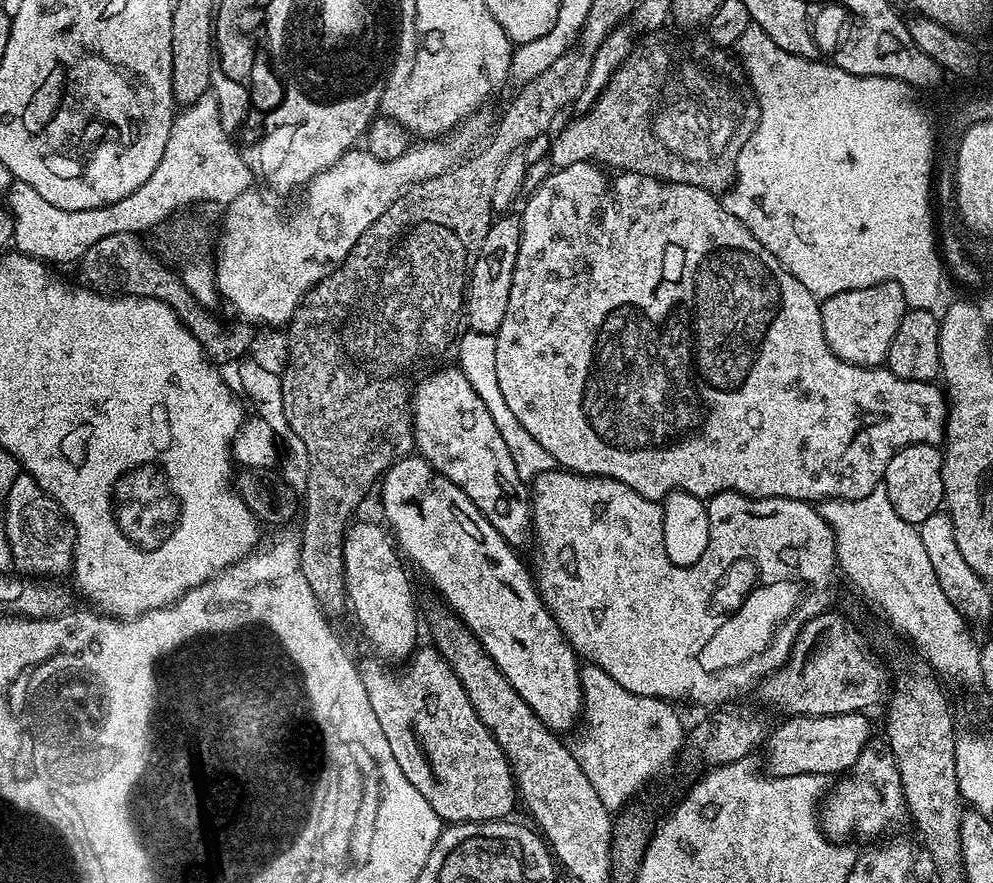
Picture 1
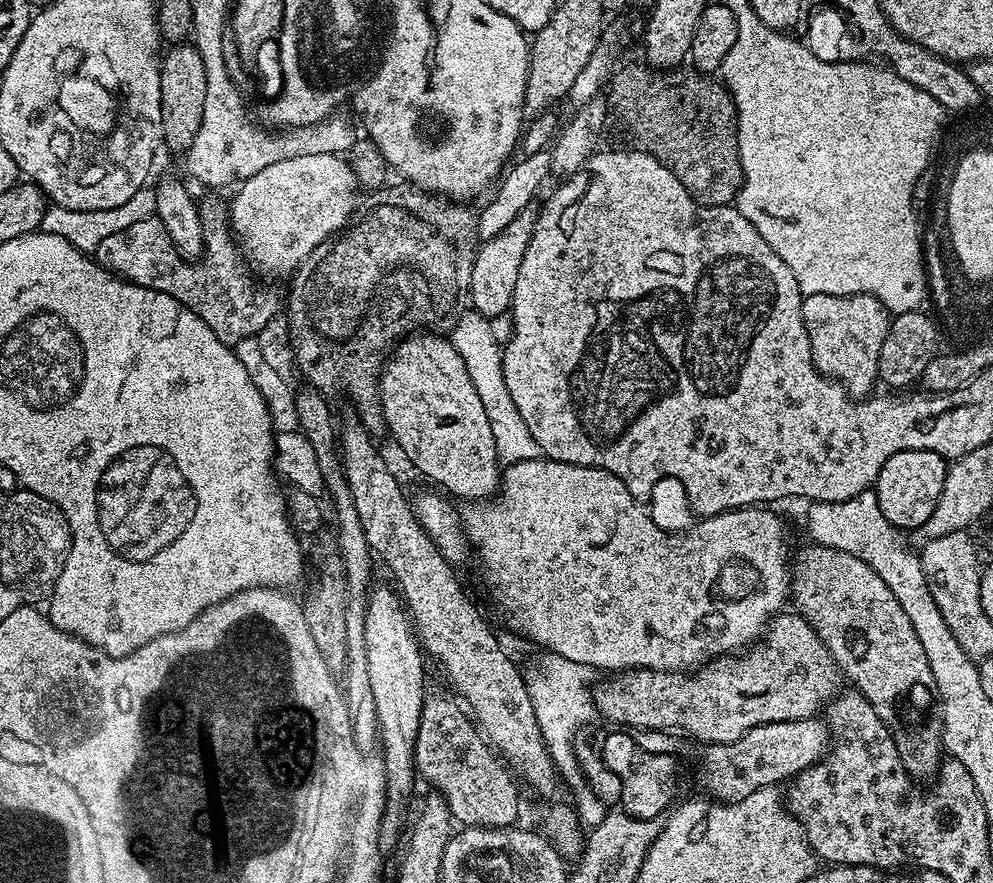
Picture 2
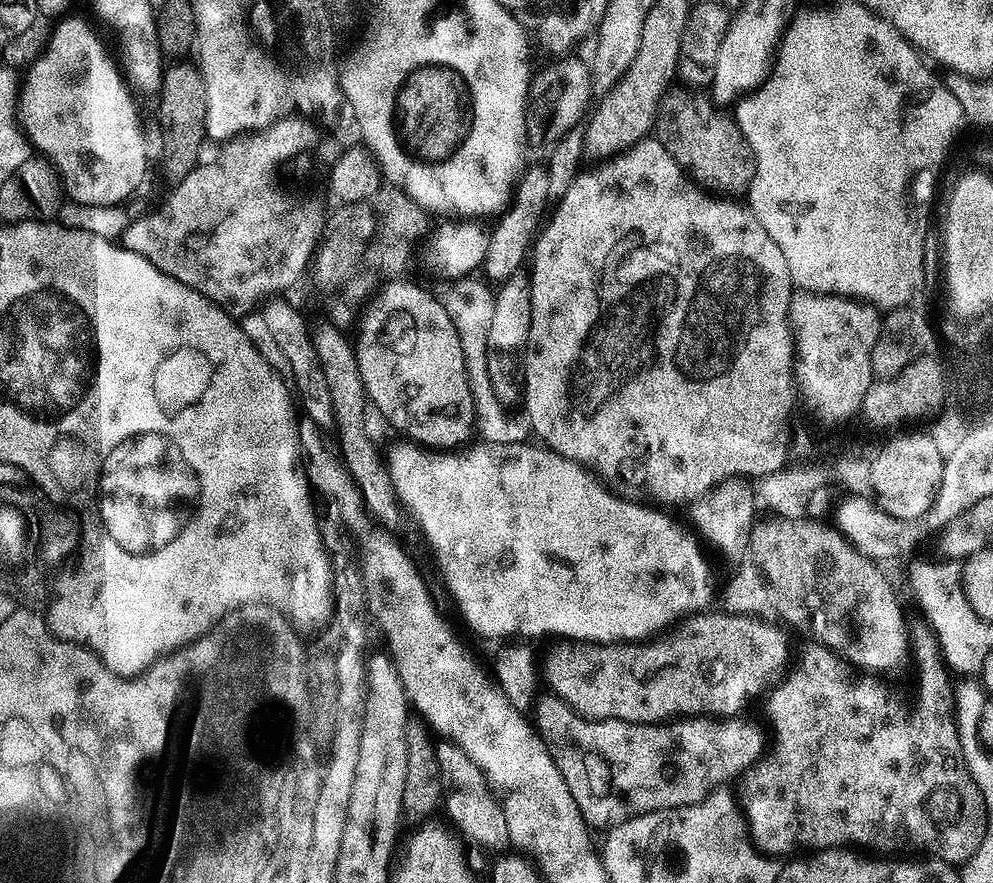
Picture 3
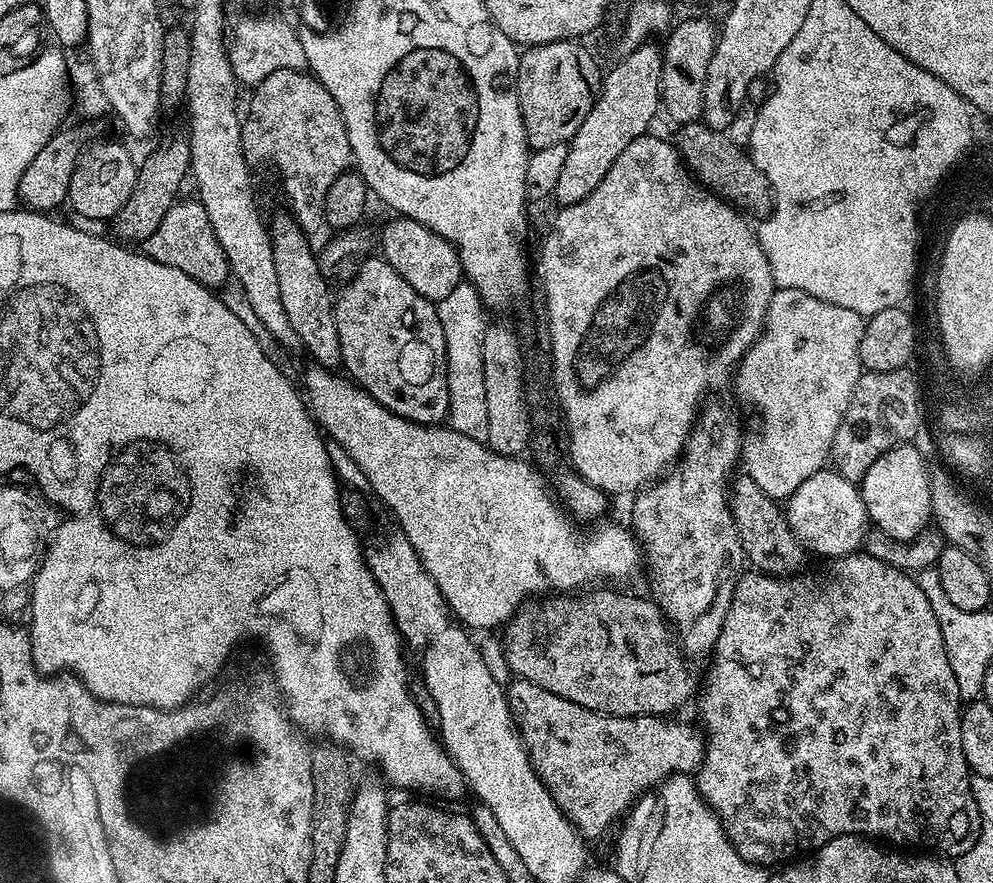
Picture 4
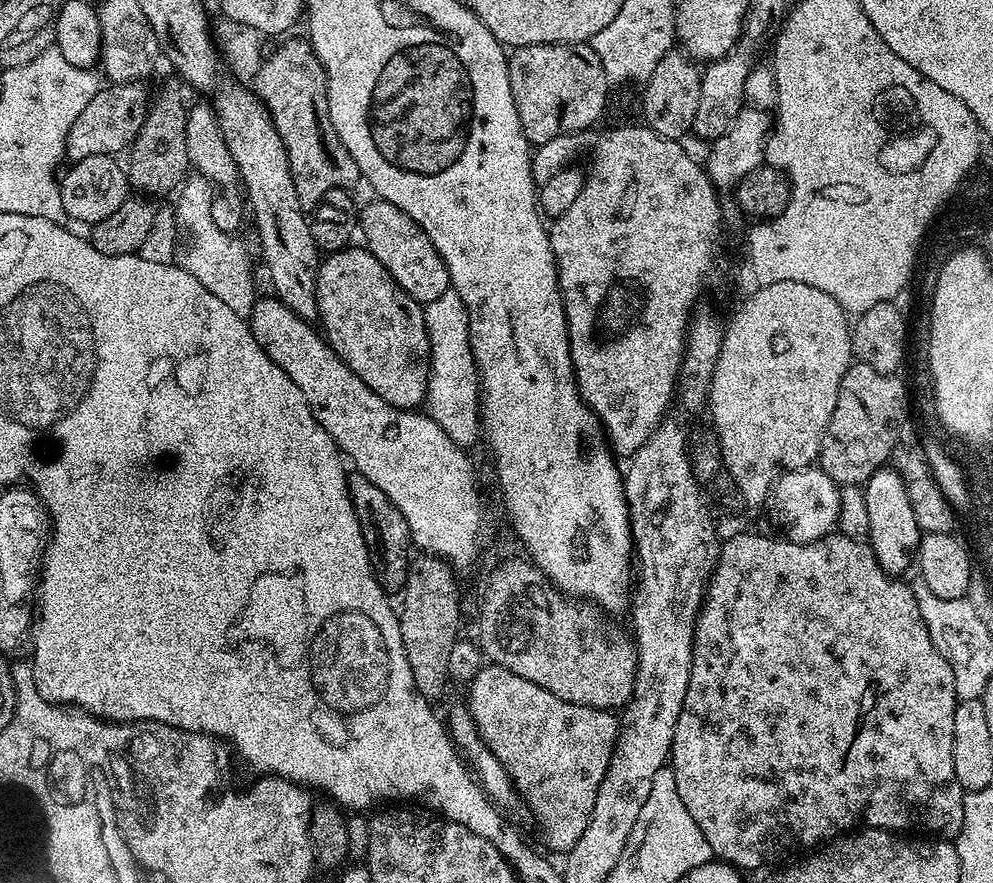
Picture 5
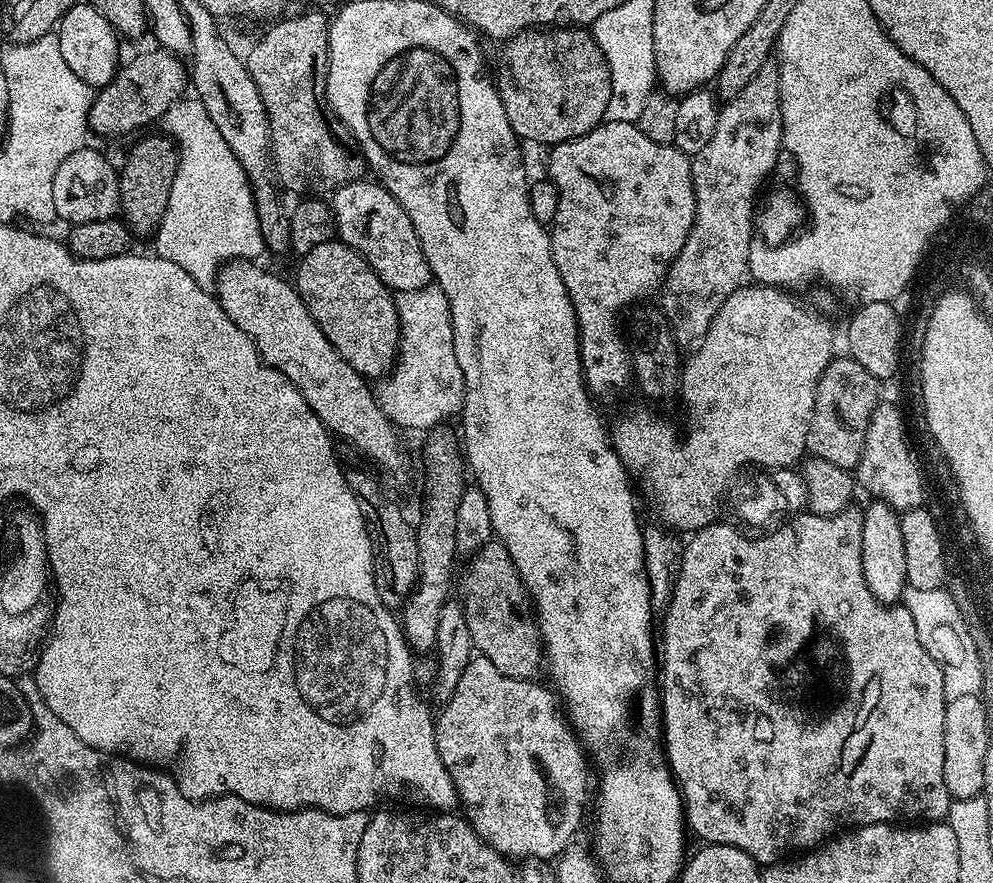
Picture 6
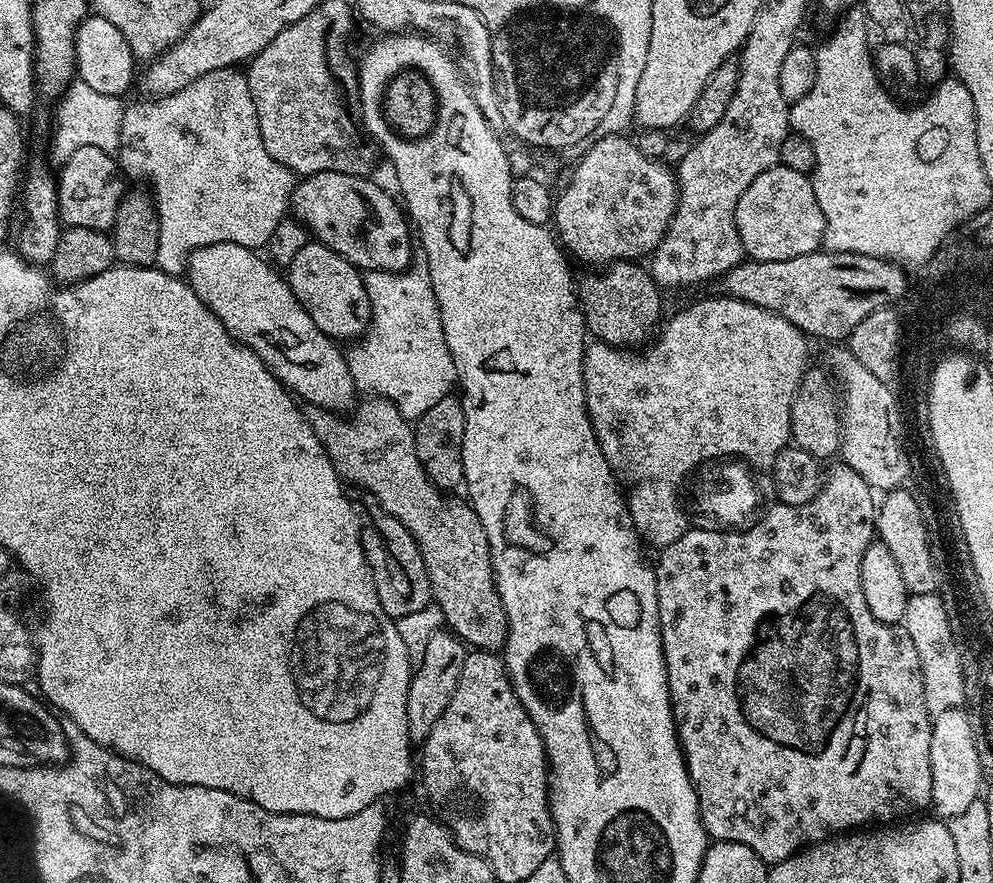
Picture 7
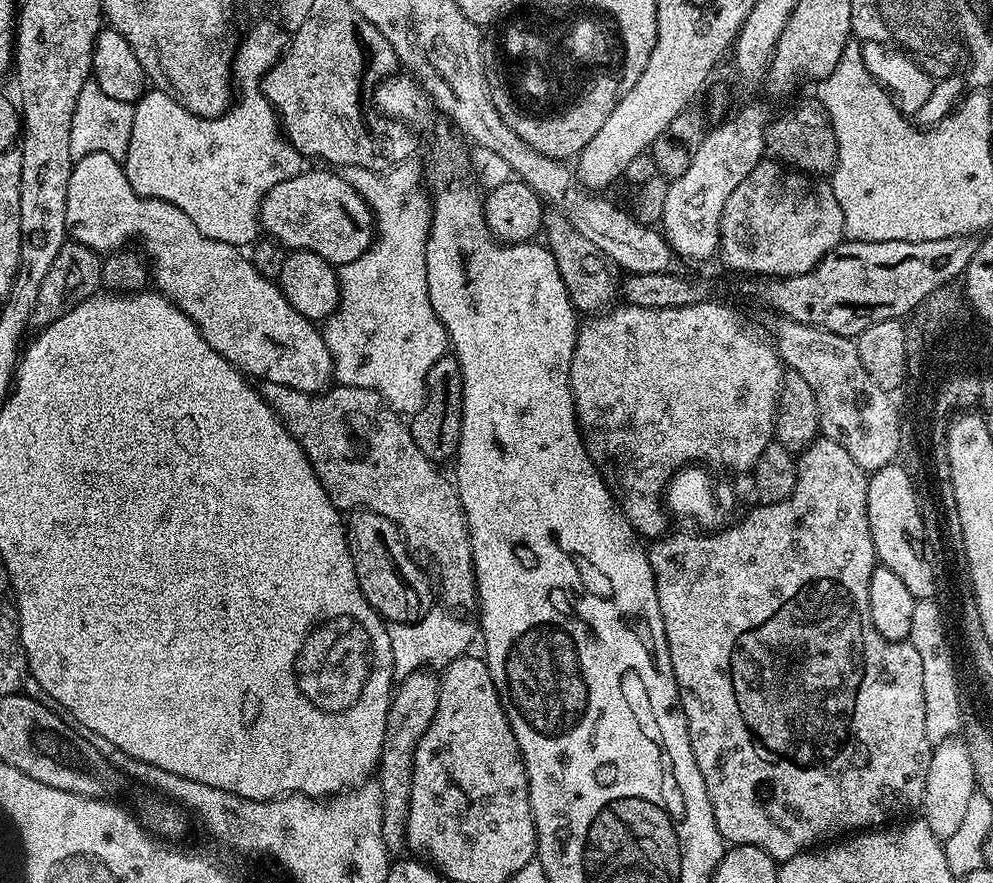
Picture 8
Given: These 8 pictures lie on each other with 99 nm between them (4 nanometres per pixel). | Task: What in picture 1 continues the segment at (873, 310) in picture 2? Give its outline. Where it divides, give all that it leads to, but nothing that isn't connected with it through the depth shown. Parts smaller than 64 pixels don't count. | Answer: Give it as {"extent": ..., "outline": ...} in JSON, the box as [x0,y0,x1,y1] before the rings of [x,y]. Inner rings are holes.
{"extent":[820,280,908,368],"outline":[[[887,280],[874,286],[834,294],[827,297],[820,305],[824,337],[830,346],[830,350],[834,350],[834,354],[838,358],[842,358],[851,364],[857,364],[860,368],[879,368],[888,359],[890,342],[894,342],[894,334],[898,334],[898,326],[902,322],[907,308],[908,303],[904,297],[904,291],[902,286],[898,286],[896,280]]]}

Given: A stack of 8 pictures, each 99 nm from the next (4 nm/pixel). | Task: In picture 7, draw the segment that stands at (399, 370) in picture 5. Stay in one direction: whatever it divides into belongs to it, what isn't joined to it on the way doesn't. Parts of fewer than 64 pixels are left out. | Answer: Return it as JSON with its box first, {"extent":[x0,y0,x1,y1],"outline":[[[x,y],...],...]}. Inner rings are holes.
{"extent":[286,242,372,342],"outline":[[[319,242],[302,246],[286,269],[286,279],[294,298],[298,298],[306,314],[314,318],[314,326],[318,326],[322,334],[331,336],[336,342],[352,342],[367,332],[368,321],[372,319],[372,303],[366,294],[361,269],[342,258],[342,254],[330,250],[330,246]]]}

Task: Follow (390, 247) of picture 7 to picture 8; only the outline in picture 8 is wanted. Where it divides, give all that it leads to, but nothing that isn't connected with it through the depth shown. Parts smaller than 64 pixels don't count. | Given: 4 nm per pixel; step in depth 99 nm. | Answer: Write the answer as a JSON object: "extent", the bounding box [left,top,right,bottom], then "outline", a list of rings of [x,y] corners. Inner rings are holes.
{"extent":[260,170,374,266],"outline":[[[305,170],[286,182],[278,182],[278,186],[264,195],[260,203],[260,226],[276,243],[284,245],[285,249],[313,252],[334,266],[349,264],[372,245],[374,217],[364,197],[358,194],[358,190],[354,190],[354,186],[350,186],[350,182],[344,180],[339,171],[324,171],[328,172]]]}

